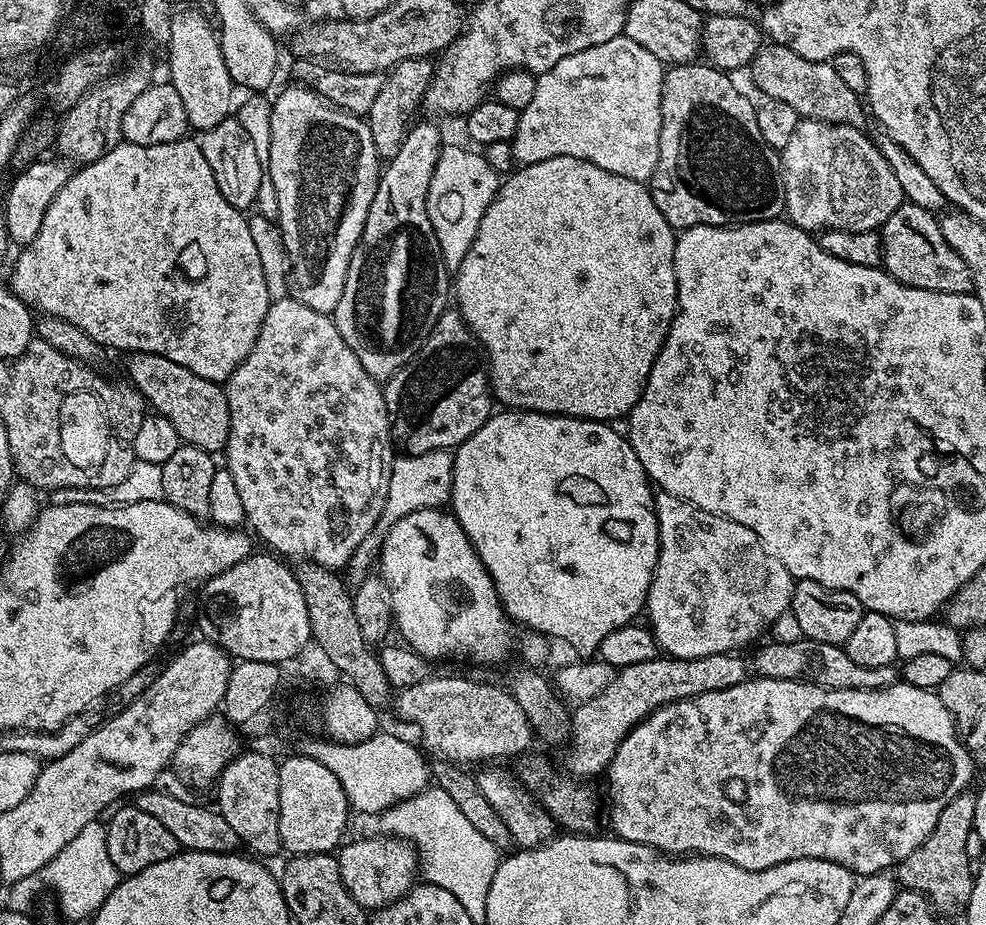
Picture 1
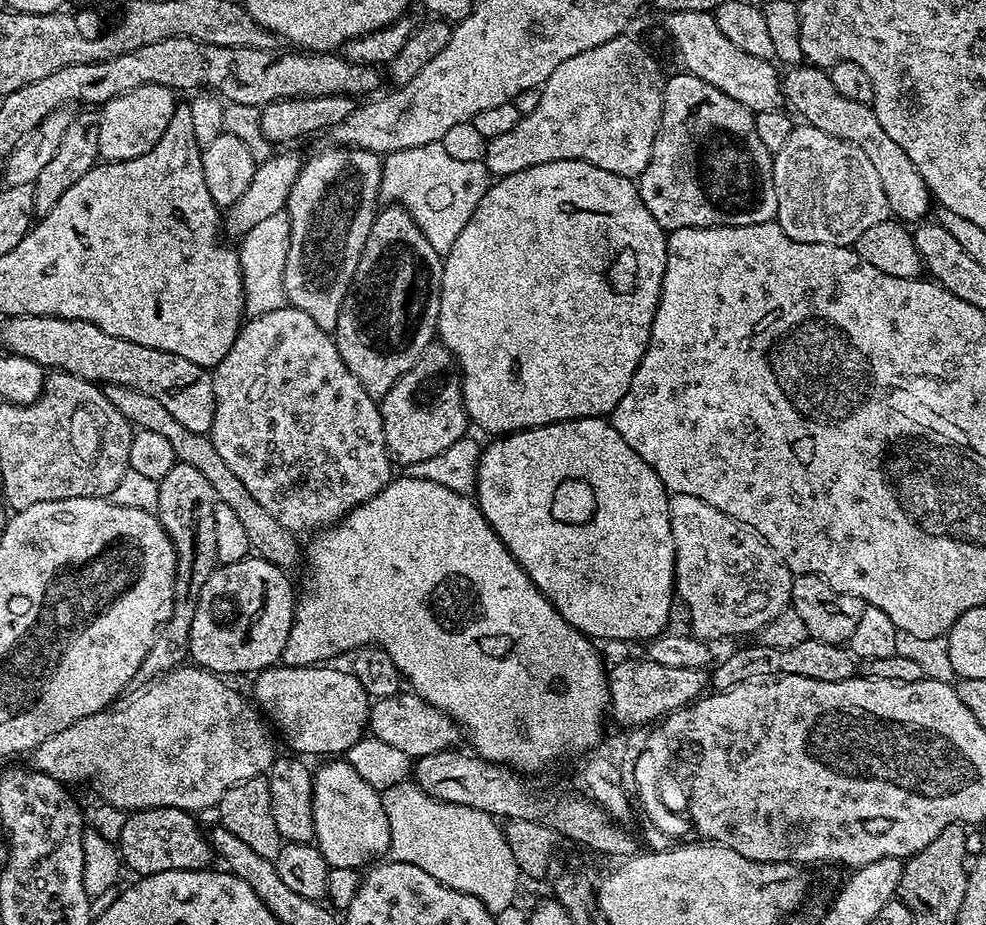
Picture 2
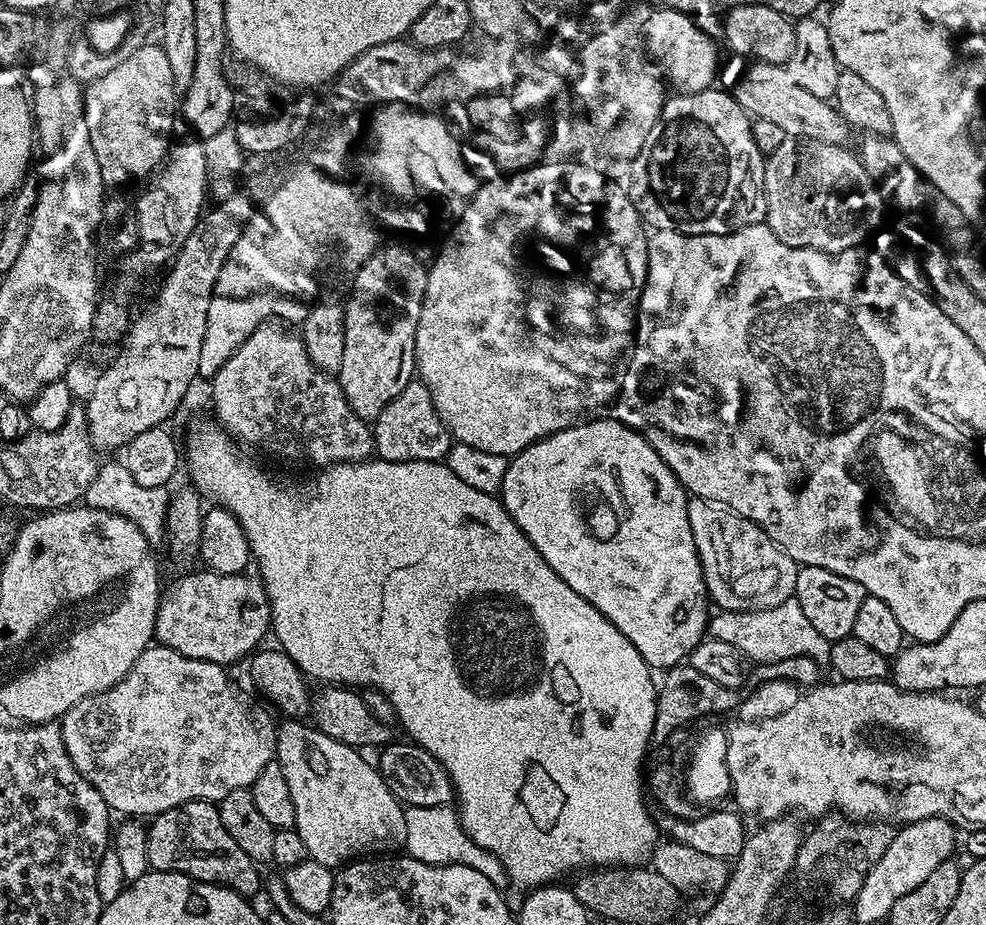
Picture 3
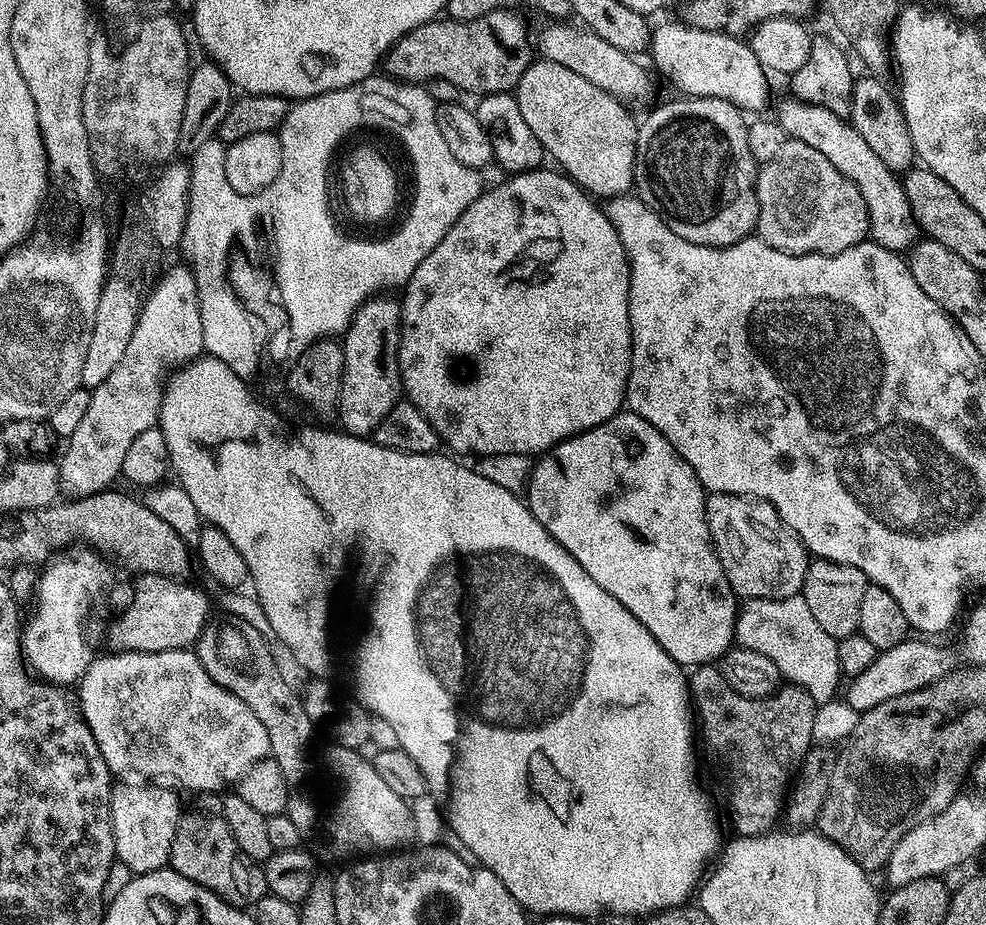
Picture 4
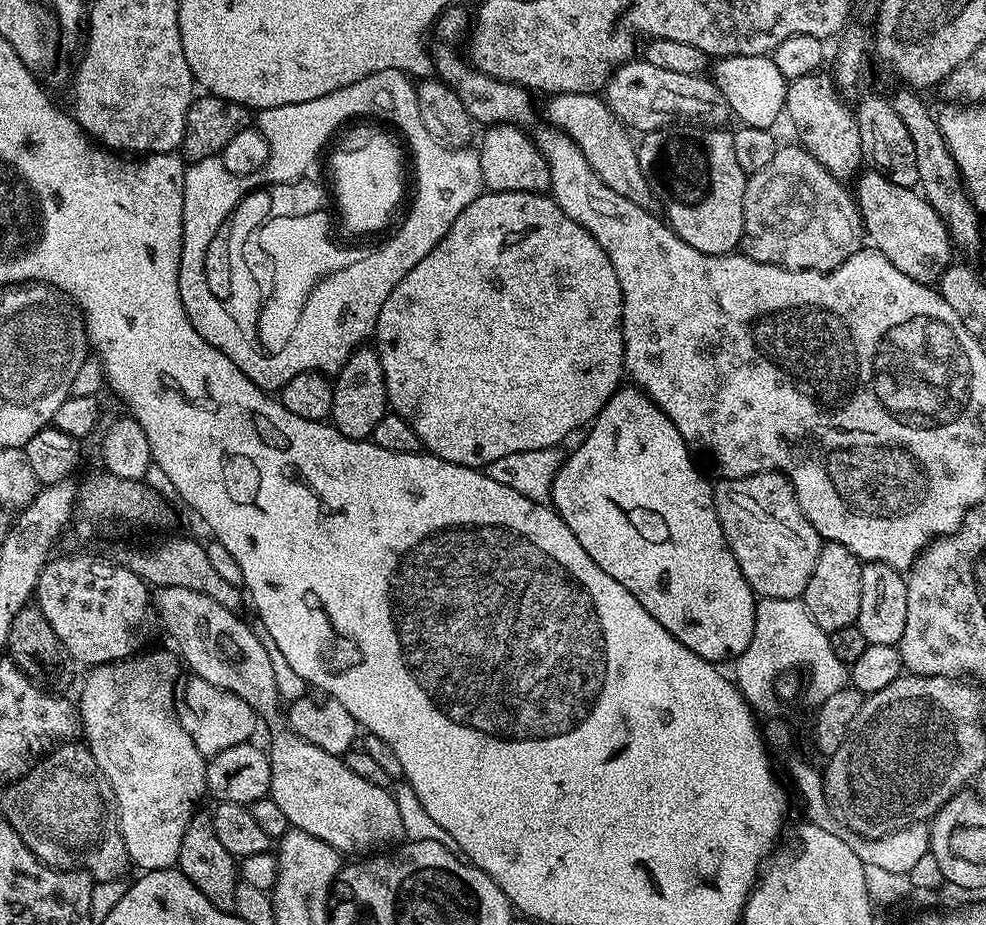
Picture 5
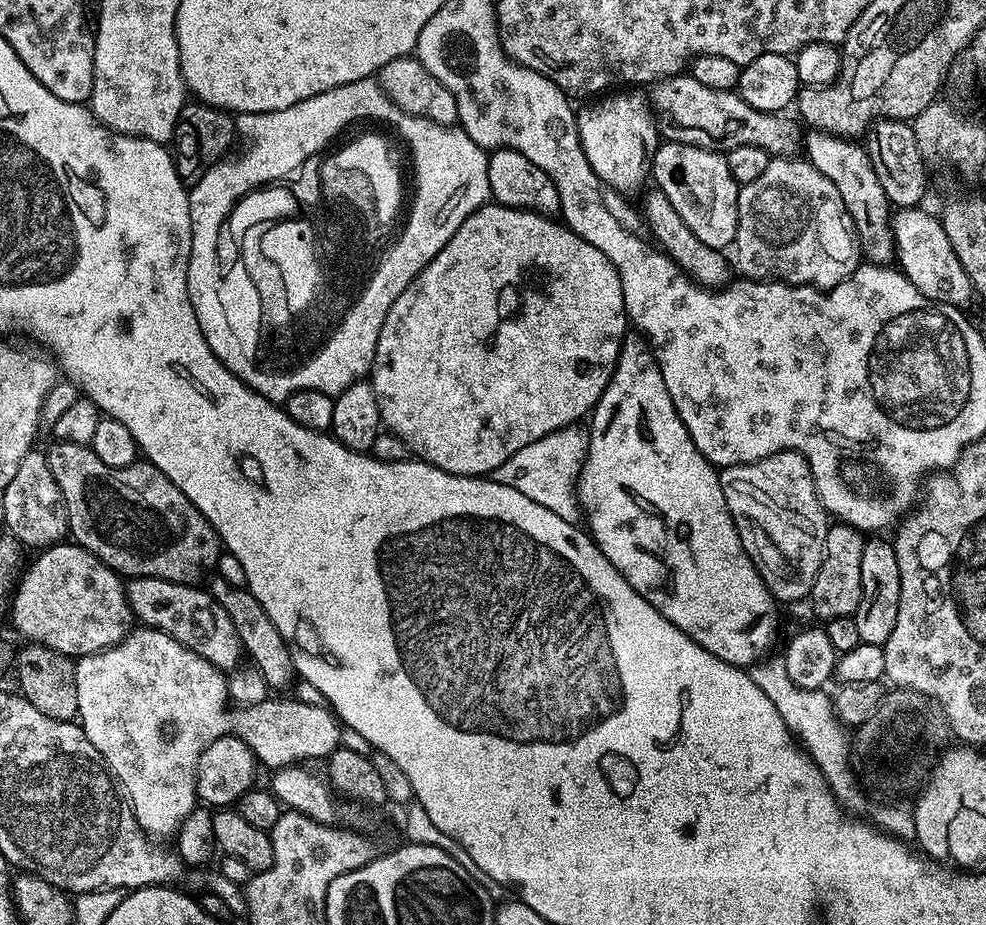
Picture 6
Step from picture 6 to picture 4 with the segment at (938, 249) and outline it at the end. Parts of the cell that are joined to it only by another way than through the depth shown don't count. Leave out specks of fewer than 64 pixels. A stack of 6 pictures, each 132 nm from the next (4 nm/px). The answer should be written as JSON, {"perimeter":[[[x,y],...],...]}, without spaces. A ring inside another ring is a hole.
{"perimeter":[[[791,94],[785,96],[774,112],[774,119],[780,123],[782,130],[786,130],[789,138],[806,142],[806,146],[814,146],[818,154],[823,154],[842,175],[854,182],[854,186],[858,186],[858,194],[862,194],[866,201],[871,243],[891,252],[907,253],[918,239],[918,229],[906,198],[903,179],[892,172],[886,162],[878,159],[878,154],[874,154],[872,147],[862,139],[862,134],[858,134],[858,130],[854,130],[845,117],[826,110],[826,106],[821,104],[798,100]]]}

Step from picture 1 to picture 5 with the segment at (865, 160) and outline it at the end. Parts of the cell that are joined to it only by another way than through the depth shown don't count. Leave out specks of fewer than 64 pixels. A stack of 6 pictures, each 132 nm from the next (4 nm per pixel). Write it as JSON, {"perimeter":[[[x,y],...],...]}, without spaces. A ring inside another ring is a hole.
{"perimeter":[[[802,146],[777,147],[766,170],[748,176],[742,206],[743,255],[759,264],[776,264],[789,270],[832,272],[846,258],[861,251],[866,233],[851,191],[835,180]]]}

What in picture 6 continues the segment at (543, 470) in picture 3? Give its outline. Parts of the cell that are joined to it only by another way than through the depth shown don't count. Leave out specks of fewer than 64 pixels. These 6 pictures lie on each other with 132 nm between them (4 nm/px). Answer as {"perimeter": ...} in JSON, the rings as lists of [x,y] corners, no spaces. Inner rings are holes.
{"perimeter":[[[632,330],[625,335],[618,354],[616,369],[602,398],[590,413],[591,420],[592,432],[590,428],[588,457],[584,460],[583,471],[580,472],[578,495],[583,515],[586,517],[587,531],[600,547],[600,552],[606,554],[606,558],[610,558],[610,562],[624,575],[626,582],[630,582],[630,586],[634,586],[634,590],[638,590],[638,594],[642,594],[642,598],[646,598],[646,602],[654,606],[654,610],[658,610],[666,619],[674,622],[674,626],[678,626],[678,630],[682,630],[698,646],[710,650],[710,654],[722,658],[722,662],[730,662],[737,666],[752,666],[763,661],[767,657],[764,655],[771,650],[772,643],[776,640],[776,627],[780,624],[780,616],[776,613],[778,601],[772,591],[764,585],[760,572],[753,566],[752,559],[742,546],[742,538],[736,529],[732,511],[726,506],[726,494],[722,494],[720,472],[715,464],[704,457],[702,450],[694,446],[670,398],[670,390],[666,390],[666,382],[662,378],[662,370],[658,366],[656,355],[652,353],[652,345],[639,331]]]}

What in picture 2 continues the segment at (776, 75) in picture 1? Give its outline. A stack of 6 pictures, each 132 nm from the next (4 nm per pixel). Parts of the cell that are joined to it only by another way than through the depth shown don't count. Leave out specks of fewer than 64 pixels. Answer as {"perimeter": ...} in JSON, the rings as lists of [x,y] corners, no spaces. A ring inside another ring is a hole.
{"perimeter":[[[815,66],[789,67],[782,76],[782,96],[786,104],[789,104],[787,107],[797,117],[800,115],[799,119],[803,123],[822,130],[822,134],[830,134],[834,138],[842,138],[859,146],[862,154],[870,158],[870,163],[873,164],[878,179],[882,182],[889,213],[895,219],[901,222],[920,222],[925,219],[924,203],[929,203],[930,200],[926,182],[922,174],[918,174],[914,162],[906,158],[906,150],[902,150],[902,146],[898,146],[898,142],[894,142],[894,138],[890,138],[890,134],[882,130],[882,122],[878,122],[876,109],[871,104],[854,102],[838,94],[838,90],[834,90],[834,82],[830,82],[827,71]]]}

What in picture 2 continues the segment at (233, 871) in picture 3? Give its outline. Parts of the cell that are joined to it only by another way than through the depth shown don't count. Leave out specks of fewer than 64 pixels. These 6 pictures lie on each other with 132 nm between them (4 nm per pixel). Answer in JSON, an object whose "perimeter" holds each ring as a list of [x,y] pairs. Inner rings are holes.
{"perimeter":[[[141,808],[127,813],[120,828],[118,851],[125,869],[137,877],[166,870],[207,869],[214,860],[212,841],[200,829],[197,817],[183,808]]]}

